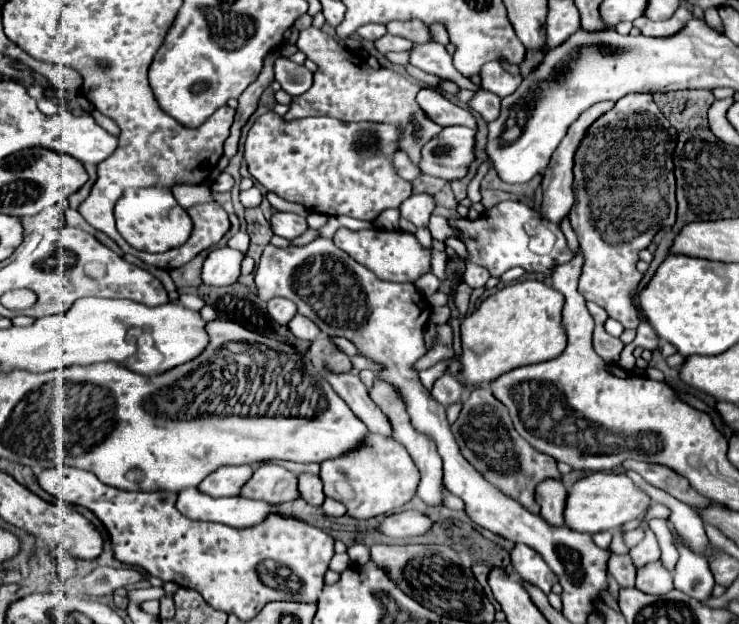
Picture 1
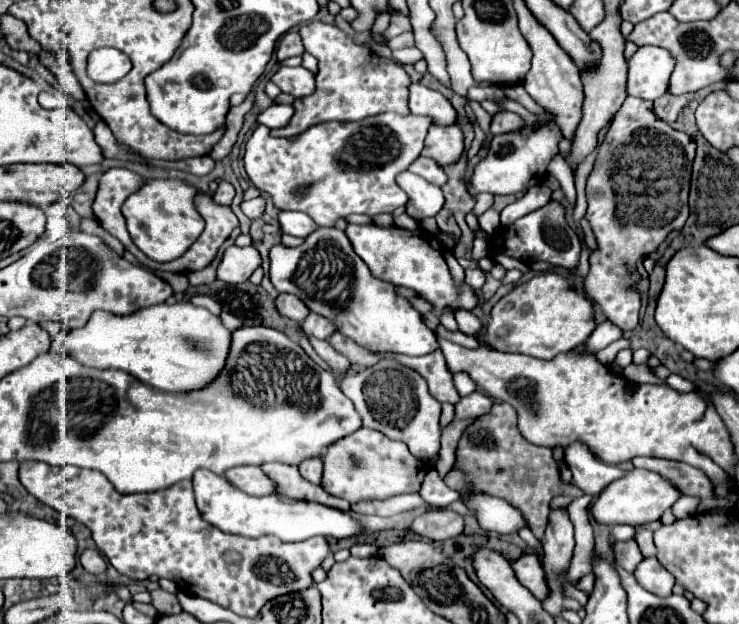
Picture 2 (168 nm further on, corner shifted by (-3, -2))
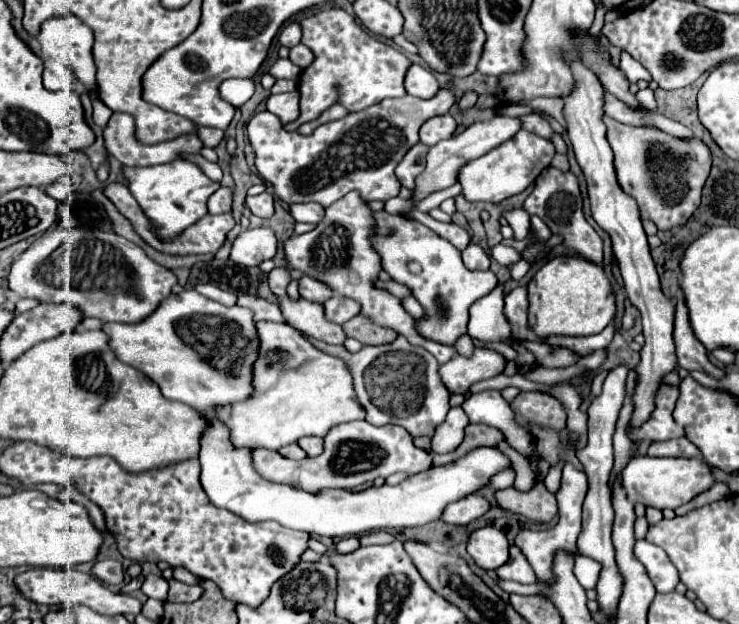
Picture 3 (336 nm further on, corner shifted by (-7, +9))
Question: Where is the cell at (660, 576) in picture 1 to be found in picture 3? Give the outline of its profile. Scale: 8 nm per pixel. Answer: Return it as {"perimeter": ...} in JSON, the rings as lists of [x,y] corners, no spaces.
{"perimeter":[[[637,540],[635,556],[647,568],[647,574],[649,574],[651,582],[655,584],[657,592],[673,592],[675,590],[675,586],[679,582],[677,568],[671,564],[667,554],[659,546],[655,546],[647,540]]]}

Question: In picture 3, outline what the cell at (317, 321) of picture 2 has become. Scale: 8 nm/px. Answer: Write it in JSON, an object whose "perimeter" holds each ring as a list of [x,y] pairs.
{"perimeter":[[[331,296],[323,304],[323,308],[325,308],[327,320],[331,320],[335,324],[343,324],[343,322],[347,322],[353,316],[359,314],[359,304],[349,300],[349,298],[345,298],[345,296]]]}

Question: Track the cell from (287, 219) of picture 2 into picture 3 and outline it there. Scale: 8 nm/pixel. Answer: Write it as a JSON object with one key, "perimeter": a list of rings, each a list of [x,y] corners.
{"perimeter":[[[291,204],[289,206],[289,212],[291,216],[297,220],[297,222],[311,222],[311,224],[317,224],[321,218],[323,218],[323,212],[325,208],[321,208],[319,204]]]}

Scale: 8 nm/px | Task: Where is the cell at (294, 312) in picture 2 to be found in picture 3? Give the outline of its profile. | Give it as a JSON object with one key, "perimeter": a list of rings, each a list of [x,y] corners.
{"perimeter":[[[303,276],[299,280],[299,294],[301,294],[301,298],[311,300],[311,302],[319,302],[319,304],[323,304],[325,300],[329,300],[333,296],[333,292],[329,292],[329,288],[325,288],[321,282],[317,282],[309,276]]]}

